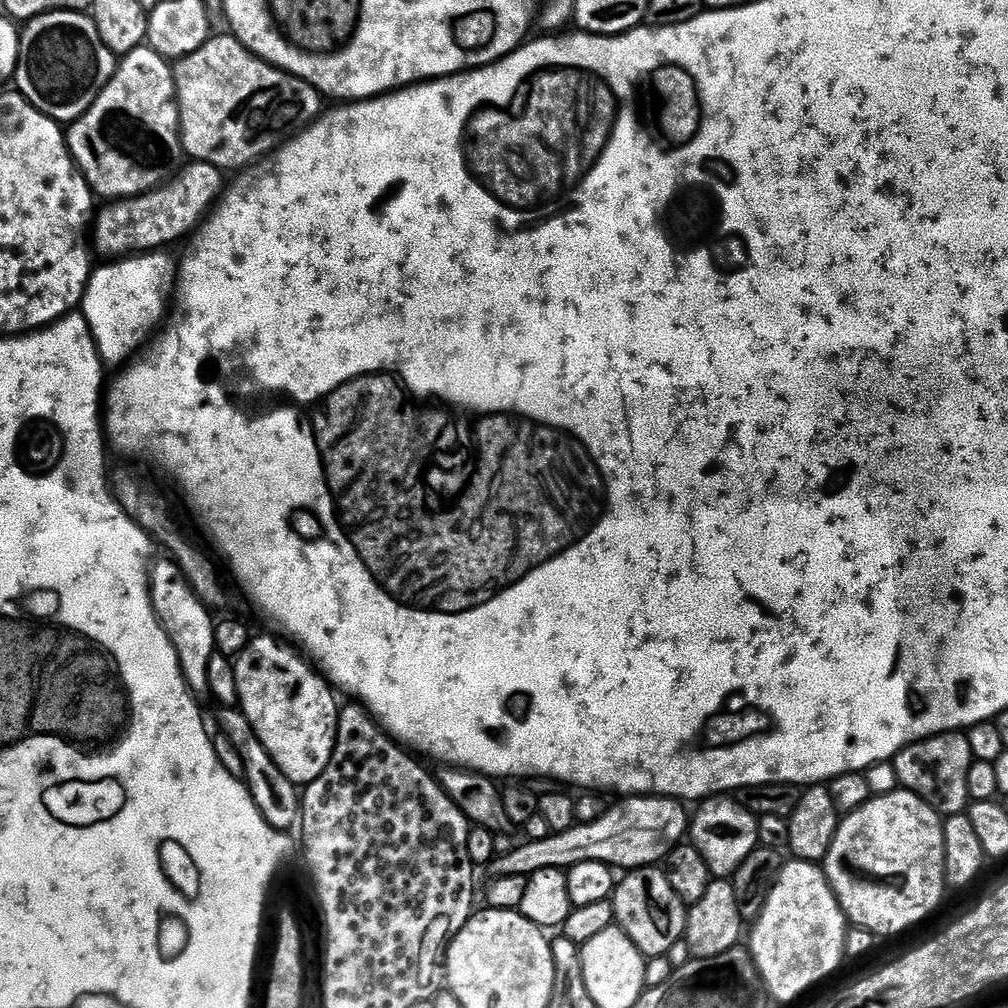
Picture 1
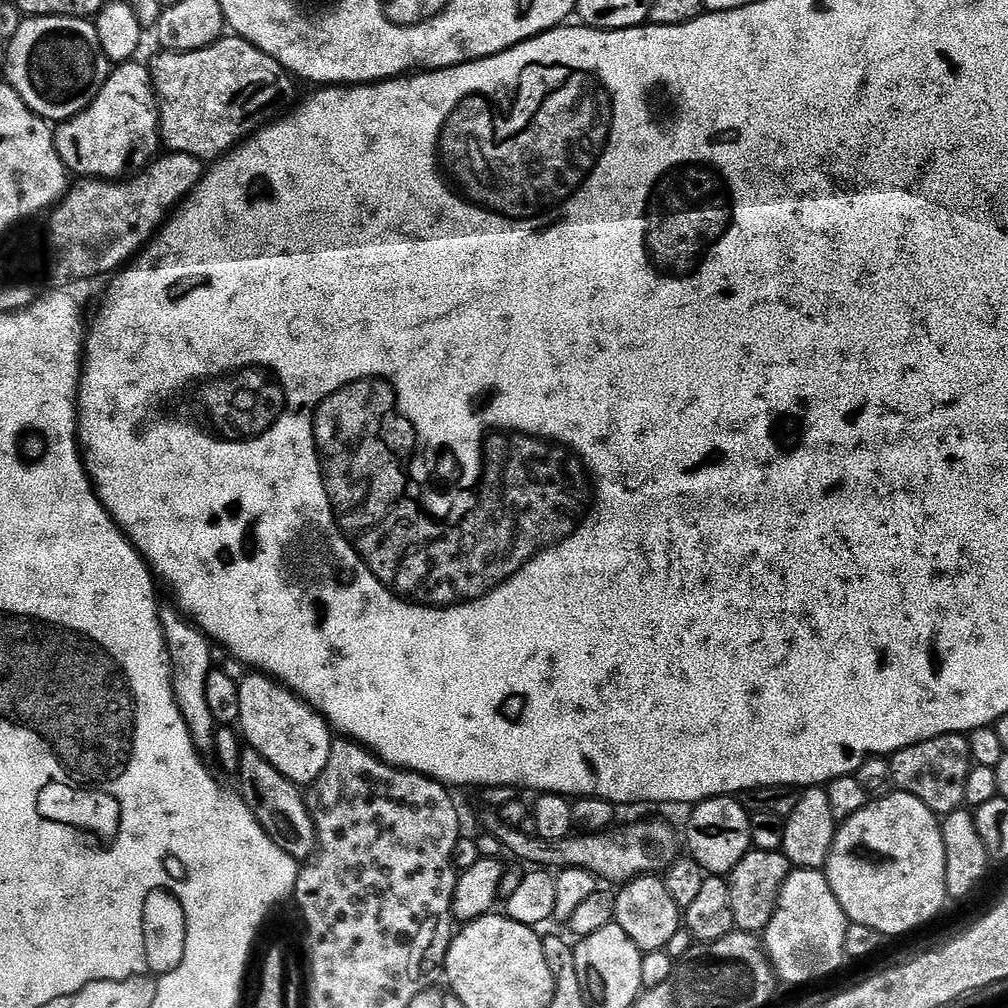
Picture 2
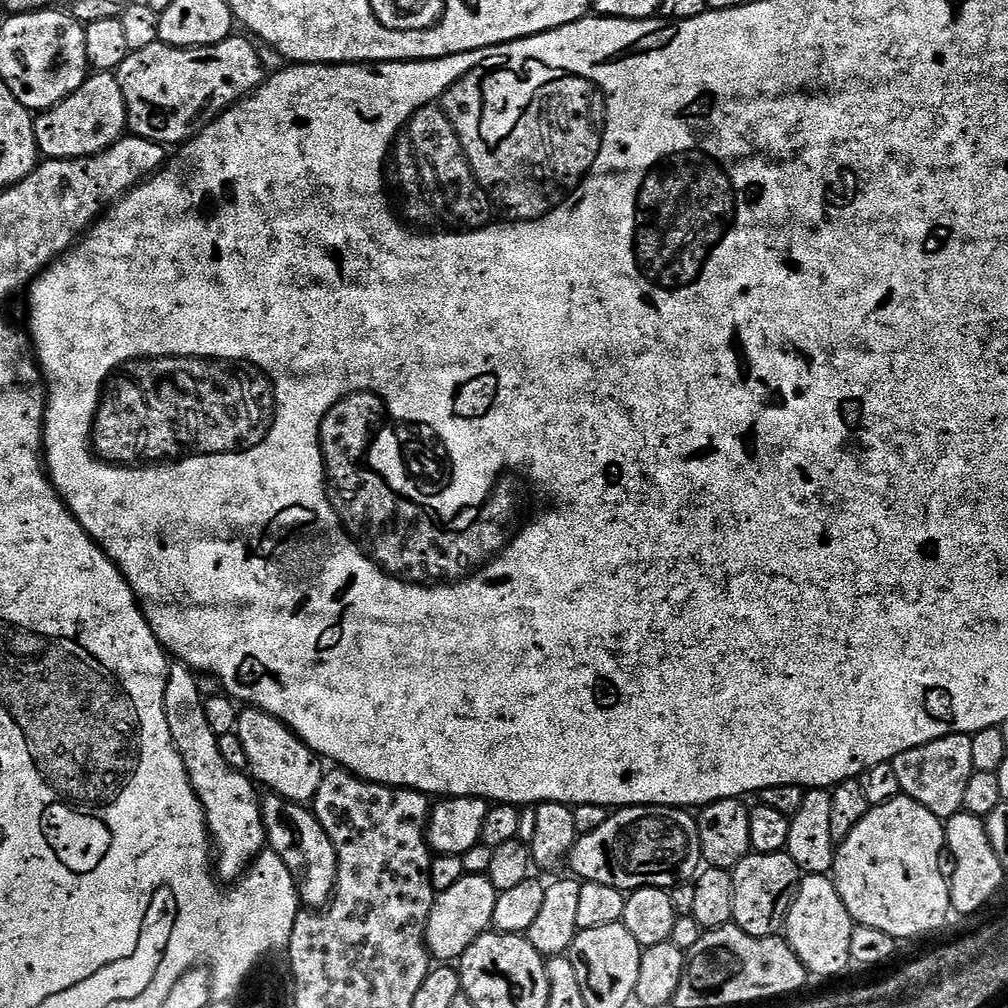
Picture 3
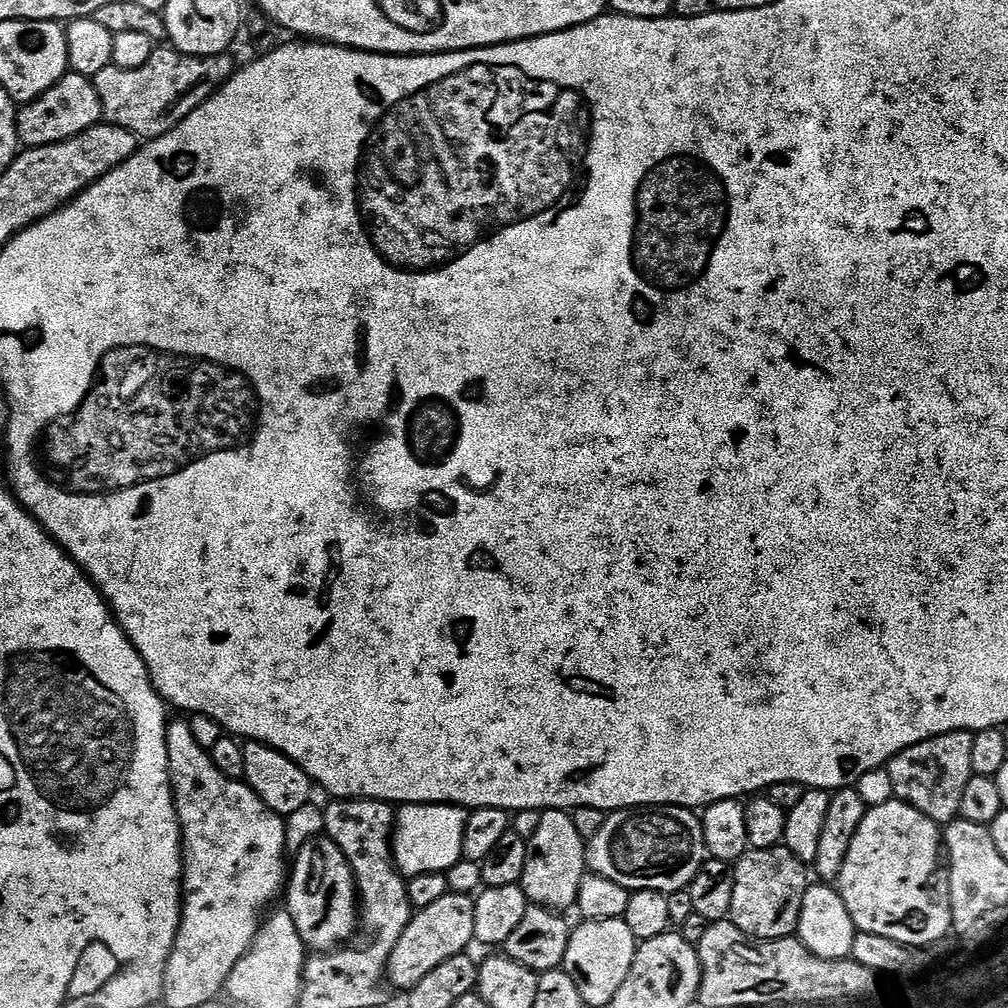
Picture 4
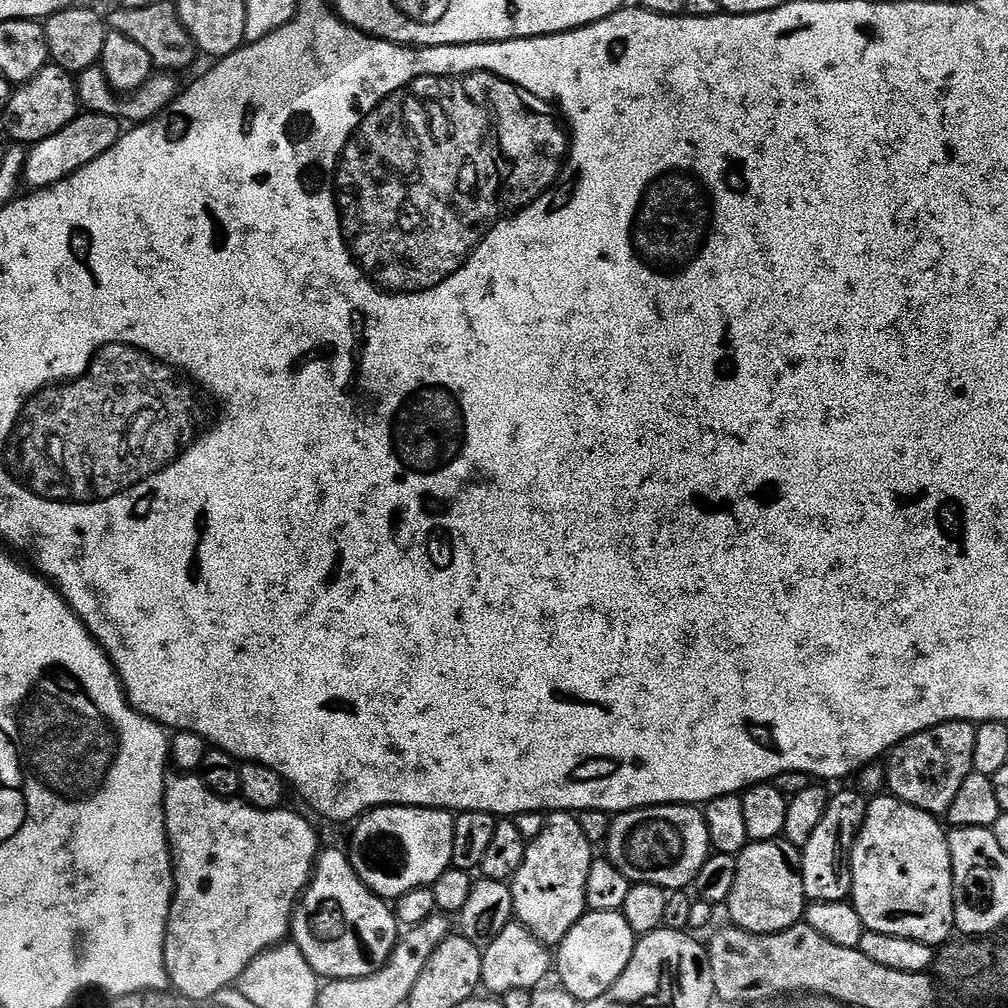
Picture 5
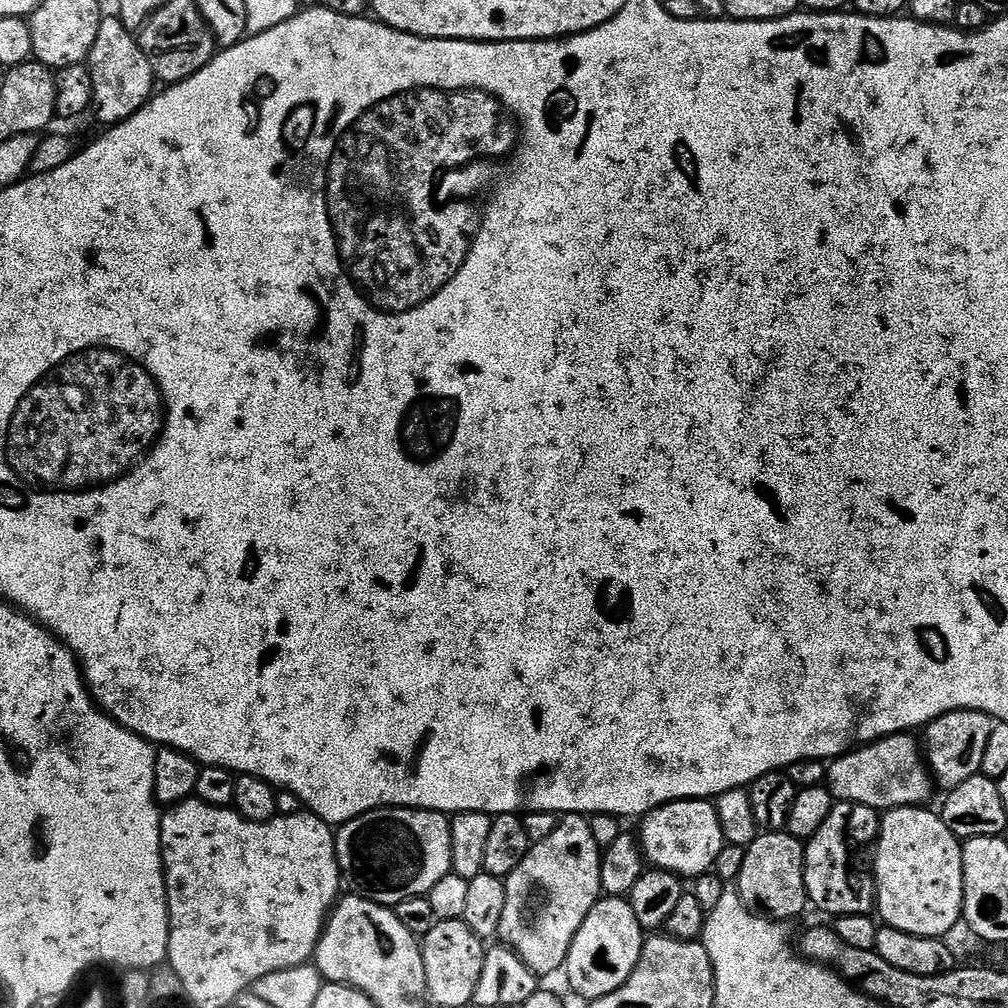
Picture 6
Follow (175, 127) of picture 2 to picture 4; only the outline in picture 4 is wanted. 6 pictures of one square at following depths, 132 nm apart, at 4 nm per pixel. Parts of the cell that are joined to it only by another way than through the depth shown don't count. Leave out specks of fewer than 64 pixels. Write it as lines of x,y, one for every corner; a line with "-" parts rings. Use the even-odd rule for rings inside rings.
171,46
160,47
153,50
142,66
119,68
112,63
91,77
94,90
98,90
98,102
102,102
103,119
114,126
122,126
122,130
130,130
145,141
174,130
174,126
212,97
234,71
228,54
187,56

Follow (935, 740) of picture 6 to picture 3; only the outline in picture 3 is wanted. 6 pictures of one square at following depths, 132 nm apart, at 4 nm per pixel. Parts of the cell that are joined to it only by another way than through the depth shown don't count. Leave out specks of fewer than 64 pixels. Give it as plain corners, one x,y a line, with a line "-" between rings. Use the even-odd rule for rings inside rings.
956,732
953,736
938,738
914,750
906,750
890,761
890,769
896,775
896,784
901,793
914,802
926,806
930,814
945,822
951,816
958,815
963,809
966,798
966,786
974,771
974,757
970,742
971,735

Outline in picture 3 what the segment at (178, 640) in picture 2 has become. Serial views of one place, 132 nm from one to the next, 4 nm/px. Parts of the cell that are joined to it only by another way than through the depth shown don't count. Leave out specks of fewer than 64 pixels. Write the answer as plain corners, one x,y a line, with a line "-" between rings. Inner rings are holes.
176,662
168,669
166,694
162,701
166,710
168,739
176,755
182,758
192,791
204,807
208,834
218,853
214,860
215,871
221,881
235,882
266,848
262,796
256,793
257,785
245,773
234,770
226,763
226,758
222,758
220,737
210,730
204,705
206,696
200,693
200,684
196,680
199,680
197,673
186,664

